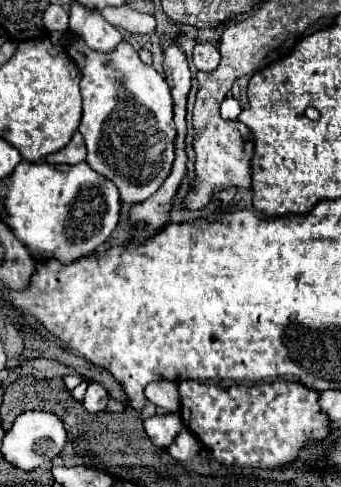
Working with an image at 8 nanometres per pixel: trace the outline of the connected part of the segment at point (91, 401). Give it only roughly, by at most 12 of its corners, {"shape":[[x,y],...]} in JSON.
{"shape":[[89,382],[83,398],[87,412],[101,412],[107,390]]}

